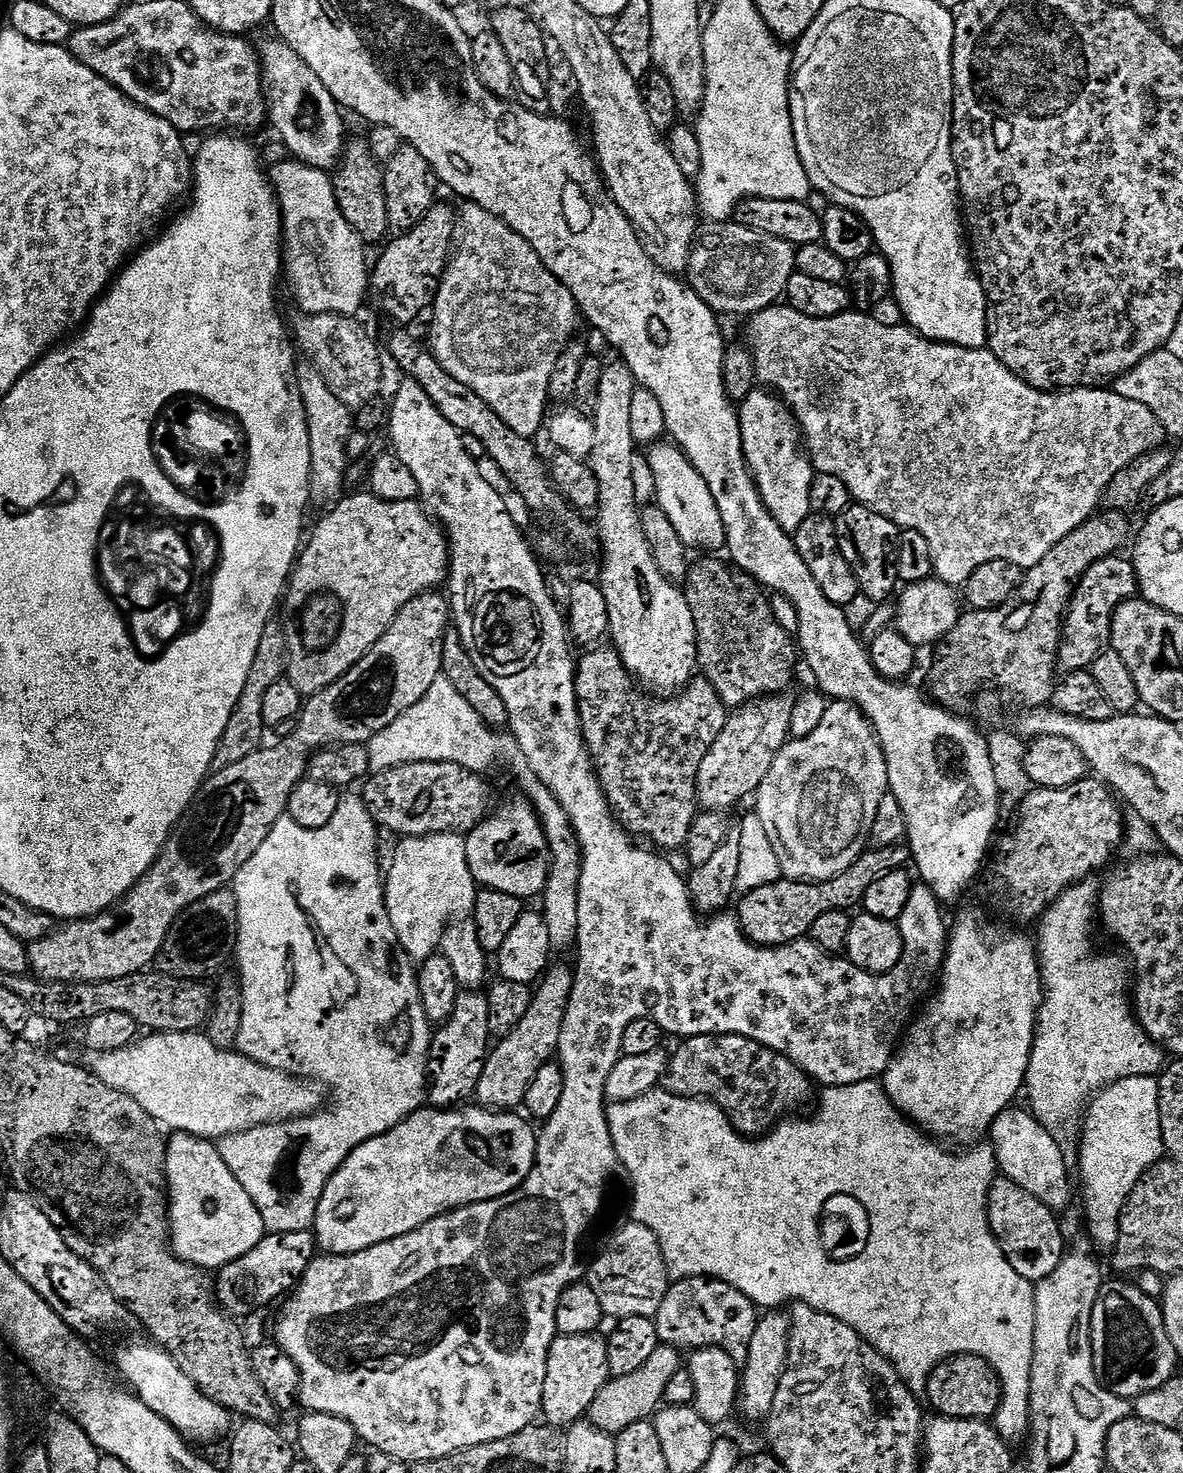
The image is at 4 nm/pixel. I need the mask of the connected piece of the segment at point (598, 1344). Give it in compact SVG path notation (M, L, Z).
M596 1334L557 1335L546 1358L546 1382L542 1386L540 1403L543 1419L548 1419L552 1424L571 1426L587 1417L588 1407L594 1402L598 1390L602 1390L602 1386L609 1379L607 1349L607 1343Z

